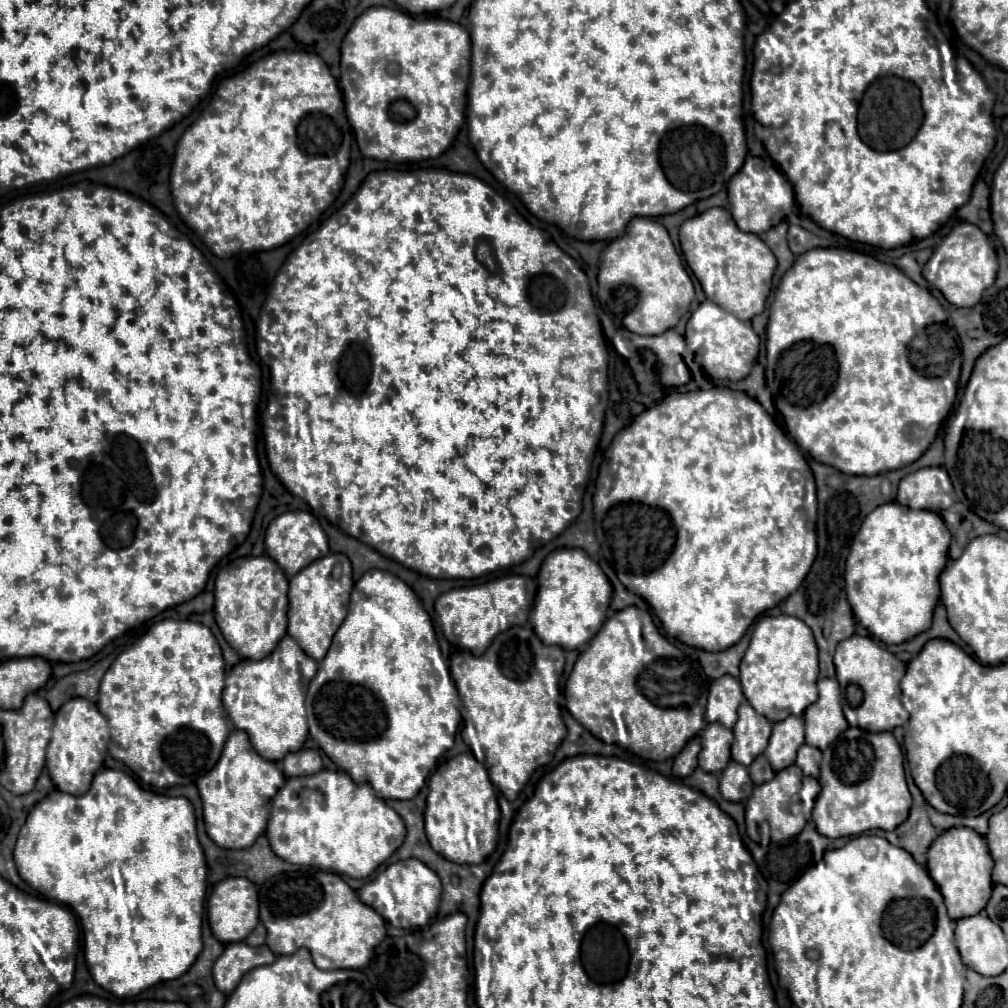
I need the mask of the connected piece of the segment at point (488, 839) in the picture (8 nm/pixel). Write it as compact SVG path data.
M471 752L441 764L429 778L425 832L431 848L457 864L481 864L497 846L501 810L487 768Z

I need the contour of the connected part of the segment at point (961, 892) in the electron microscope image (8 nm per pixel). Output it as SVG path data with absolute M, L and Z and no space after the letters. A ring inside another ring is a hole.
M951 828L943 832L929 848L927 870L931 880L943 894L947 912L953 920L979 914L991 898L993 858L987 850L985 838L971 828Z

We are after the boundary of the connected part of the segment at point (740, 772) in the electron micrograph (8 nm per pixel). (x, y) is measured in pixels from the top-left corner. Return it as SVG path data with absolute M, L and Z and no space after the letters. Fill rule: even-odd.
M729 762L729 766L721 772L721 796L731 802L745 802L753 792L753 782L745 766L737 762Z

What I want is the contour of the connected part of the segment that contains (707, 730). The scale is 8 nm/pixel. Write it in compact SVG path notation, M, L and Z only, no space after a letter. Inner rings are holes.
M717 722L707 724L701 732L701 752L699 752L699 768L705 772L721 772L723 766L731 760L731 744L733 732Z

